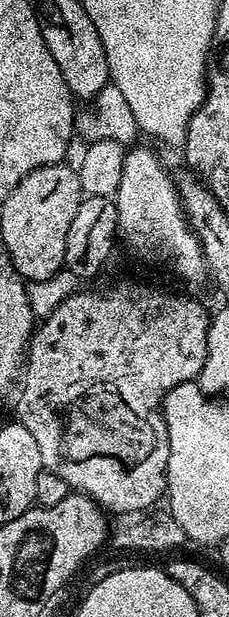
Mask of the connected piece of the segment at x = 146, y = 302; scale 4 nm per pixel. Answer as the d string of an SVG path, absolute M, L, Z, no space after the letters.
M124 282L121 286L116 286L113 290L108 290L105 294L83 294L83 292L77 292L71 294L62 304L58 304L58 308L54 308L54 312L50 312L50 316L43 319L33 329L32 340L28 345L28 353L26 355L26 369L22 374L22 385L19 387L20 399L16 402L16 410L18 413L18 421L27 428L30 432L30 436L34 436L34 441L38 443L38 452L42 452L42 464L45 470L54 472L54 476L62 476L62 480L66 480L66 484L73 491L86 494L88 497L95 500L97 506L103 508L105 511L111 512L113 510L116 514L132 514L135 510L138 512L147 511L149 508L155 507L155 502L165 497L167 486L167 457L170 456L170 444L168 443L167 424L164 419L164 411L162 409L164 405L164 397L176 386L182 385L184 382L191 382L199 379L202 368L206 364L206 356L208 355L208 323L210 321L210 310L207 310L202 303L196 298L187 298L184 294L167 294L164 290L155 290L152 286L139 286L136 282Z

